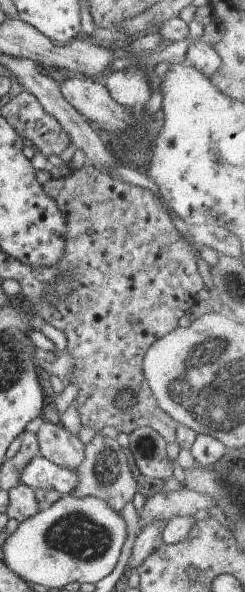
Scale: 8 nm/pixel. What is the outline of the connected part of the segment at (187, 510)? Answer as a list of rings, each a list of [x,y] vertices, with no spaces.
[[[186,487],[178,491],[156,492],[146,498],[138,514],[137,531],[142,531],[152,521],[171,520],[173,517],[192,516],[197,511],[214,507],[216,503],[210,501],[207,495],[195,492]]]

